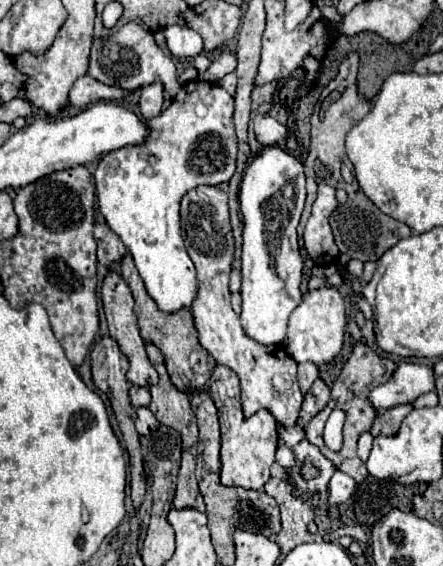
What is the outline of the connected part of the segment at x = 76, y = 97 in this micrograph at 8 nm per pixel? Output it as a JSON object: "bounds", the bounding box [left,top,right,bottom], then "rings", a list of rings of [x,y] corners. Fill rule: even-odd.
{"bounds":[69,74,127,108],"rings":[[[85,74],[83,78],[79,78],[79,80],[75,82],[75,86],[73,86],[71,94],[69,94],[69,100],[71,100],[71,106],[87,108],[89,104],[95,104],[95,102],[121,100],[125,94],[127,94],[127,90],[101,84],[101,82],[97,82],[95,78],[91,78],[91,76]]]}

